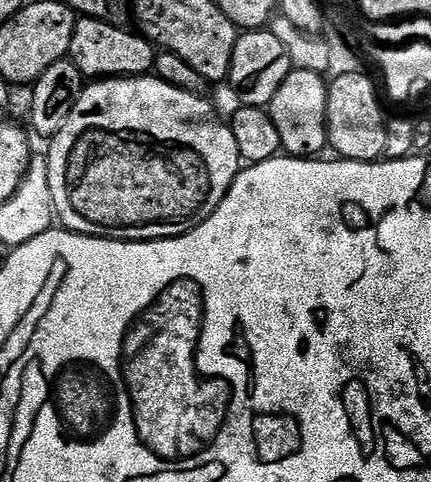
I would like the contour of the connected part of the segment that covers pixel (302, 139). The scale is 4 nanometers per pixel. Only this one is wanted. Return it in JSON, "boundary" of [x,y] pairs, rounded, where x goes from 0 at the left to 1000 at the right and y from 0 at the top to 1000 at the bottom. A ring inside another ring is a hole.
{"boundary":[[[675,143],[650,174],[622,222],[640,274],[650,274],[654,311],[675,328],[726,330],[761,303],[759,245],[763,241],[766,183],[759,164],[733,149]]]}

